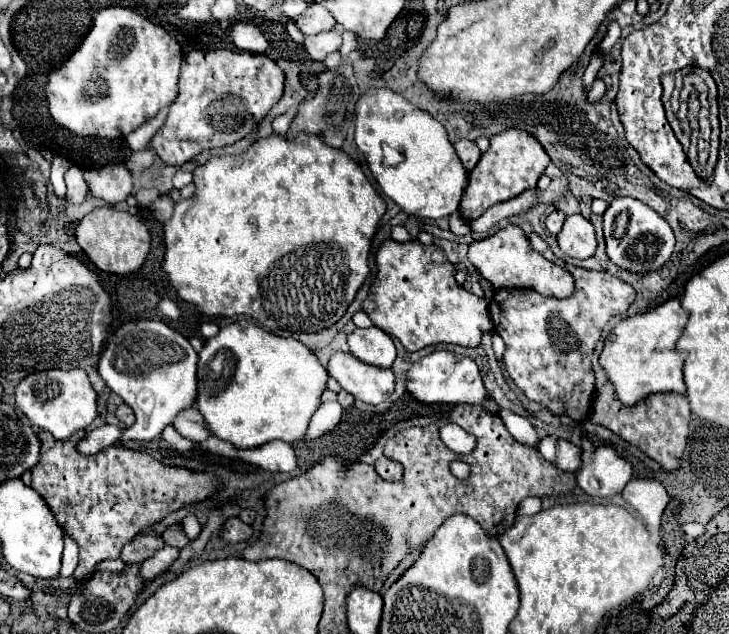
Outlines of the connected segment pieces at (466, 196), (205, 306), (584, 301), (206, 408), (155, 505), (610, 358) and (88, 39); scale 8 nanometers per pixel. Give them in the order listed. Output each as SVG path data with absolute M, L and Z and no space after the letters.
M507 129L493 135L491 147L481 155L479 163L469 173L469 185L467 185L467 191L463 193L461 207L459 207L461 215L467 221L473 221L495 203L507 201L511 197L517 197L525 189L535 187L549 163L551 159L547 151L543 151L543 145L531 133L521 131L521 129Z
M301 133L297 139L287 141L283 135L269 135L267 139L261 139L253 143L247 153L243 155L223 155L223 157L211 157L205 165L199 165L193 171L193 183L195 193L189 199L183 199L175 205L173 217L165 223L165 259L163 259L163 271L169 277L169 283L177 291L177 295L193 303L201 313L207 317L231 317L231 315L249 315L273 333L317 333L321 329L331 327L337 323L351 301L355 299L357 289L363 285L365 277L369 275L369 241L373 239L377 225L381 217L385 215L385 201L375 191L375 187L367 181L361 167L343 151L325 147L325 143L315 137Z
M571 267L571 275L575 277L575 293L567 299L551 299L543 297L531 289L497 289L491 303L489 313L495 325L495 331L503 337L505 349L505 367L513 383L527 395L527 399L545 405L553 415L569 415L571 419L585 421L589 403L593 397L593 369L591 355L601 337L601 329L615 315L621 315L629 309L635 299L635 289L615 275L607 271L587 271L583 267Z
M239 321L239 323L231 323L227 327L223 327L215 337L207 339L201 353L199 353L199 397L197 397L197 403L195 407L203 413L205 421L207 421L207 427L213 431L213 435L217 435L219 439L225 439L225 441L231 441L235 447L239 449L251 449L251 447L259 447L267 441L273 441L273 439L281 439L281 441L297 441L305 435L305 429L309 425L309 419L313 417L313 413L319 409L321 405L321 393L325 391L327 387L327 369L319 363L317 355L307 347L303 345L301 341L293 339L293 337L279 337L279 335L273 335L273 333L267 333L263 331L261 327L253 325L253 323L245 323L245 321Z
M39 431L37 437L41 441L41 459L31 469L31 487L47 501L63 533L75 539L75 543L79 545L79 565L73 573L75 581L83 581L97 563L107 559L119 559L123 545L129 543L141 529L155 525L159 519L179 507L207 499L211 491L215 491L215 487L219 485L219 481L207 473L195 473L183 467L163 465L151 455L123 447L119 443L101 449L97 455L83 455L77 451L77 443L83 439L83 433L85 431L77 431L75 435L71 435L71 439L57 441L51 433Z
M669 299L647 313L621 319L613 327L599 355L599 365L607 373L607 379L613 383L615 393L623 405L635 405L653 393L685 395L685 355L675 351L675 341L683 333L687 317L689 315L681 309L679 299Z
M107 7L103 9L103 15L93 19L93 25L85 35L79 25L79 47L61 67L49 73L45 85L49 113L59 127L65 127L75 135L97 135L107 139L129 135L143 121L155 117L161 107L175 101L181 59L181 45L169 31L153 25L149 19L127 7Z

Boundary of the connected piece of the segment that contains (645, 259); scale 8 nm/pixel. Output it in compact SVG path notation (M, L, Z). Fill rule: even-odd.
M633 197L615 199L603 215L603 231L607 243L607 257L621 269L633 273L649 273L663 267L675 247L675 235L667 221L645 203Z

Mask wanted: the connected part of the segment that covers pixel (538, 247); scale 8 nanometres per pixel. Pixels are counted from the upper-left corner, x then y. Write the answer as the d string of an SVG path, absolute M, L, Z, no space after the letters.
M531 233L531 235L529 235L529 241L531 241L531 245L533 245L533 249L535 249L537 253L543 253L543 257L545 257L545 259L551 261L552 263L559 263L559 265L567 267L563 261L559 261L559 259L557 259L557 257L551 253L549 245L547 245L547 243L545 243L545 241L543 241L543 239L537 235L537 233Z

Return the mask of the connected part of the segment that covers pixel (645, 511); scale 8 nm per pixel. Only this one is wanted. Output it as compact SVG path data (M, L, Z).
M631 479L621 495L649 527L659 527L663 509L669 503L669 495L659 481Z

